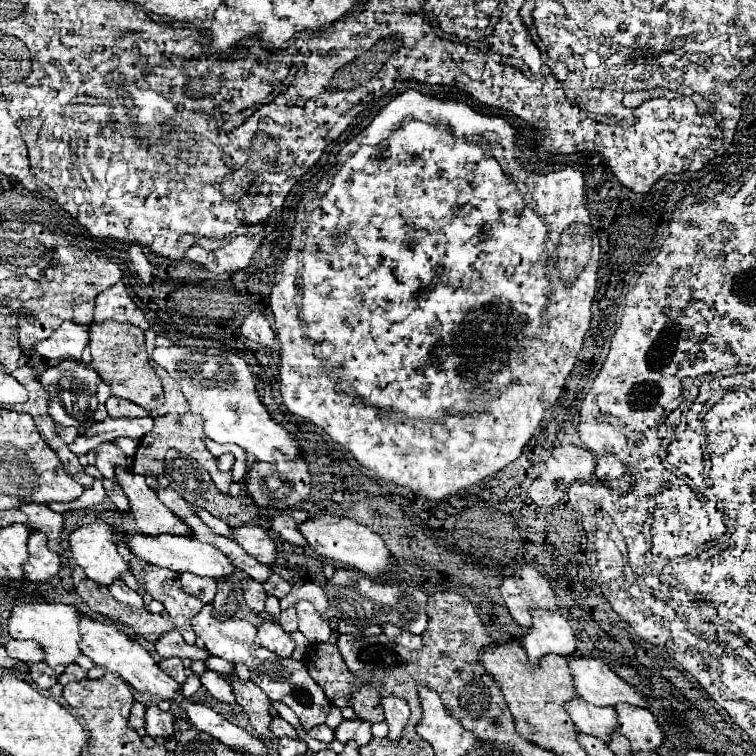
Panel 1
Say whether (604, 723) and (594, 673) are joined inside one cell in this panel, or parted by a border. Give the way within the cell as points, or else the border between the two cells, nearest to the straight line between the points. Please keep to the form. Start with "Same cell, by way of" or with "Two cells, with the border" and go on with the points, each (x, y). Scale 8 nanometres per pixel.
Two cells, with the border (578, 696), (583, 701), (591, 703), (591, 705), (598, 705), (599, 707), (614, 707)

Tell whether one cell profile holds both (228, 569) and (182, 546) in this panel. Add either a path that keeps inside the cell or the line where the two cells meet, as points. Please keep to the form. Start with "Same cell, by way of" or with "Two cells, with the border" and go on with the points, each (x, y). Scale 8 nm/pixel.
Same cell, by way of (224, 564)

